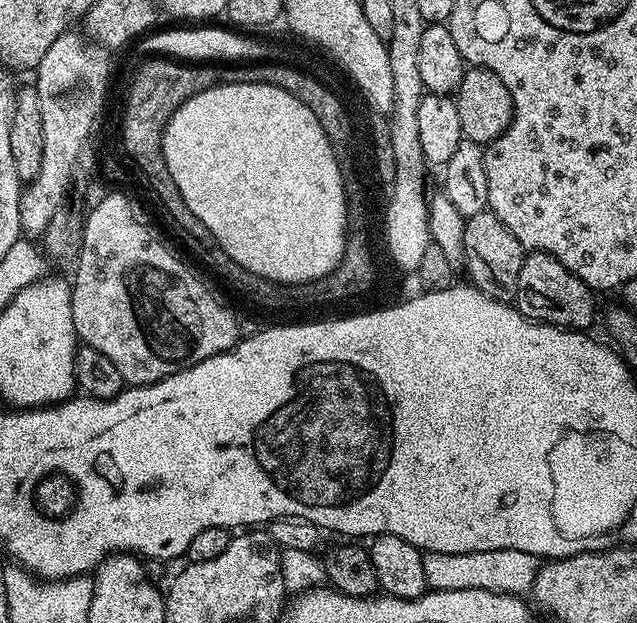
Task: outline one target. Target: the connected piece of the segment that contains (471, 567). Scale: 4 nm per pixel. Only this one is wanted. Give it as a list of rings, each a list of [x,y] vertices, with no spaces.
[[[502,548],[490,552],[462,552],[424,554],[424,571],[429,587],[433,590],[489,590],[495,594],[524,596],[532,589],[542,562],[535,554]]]

